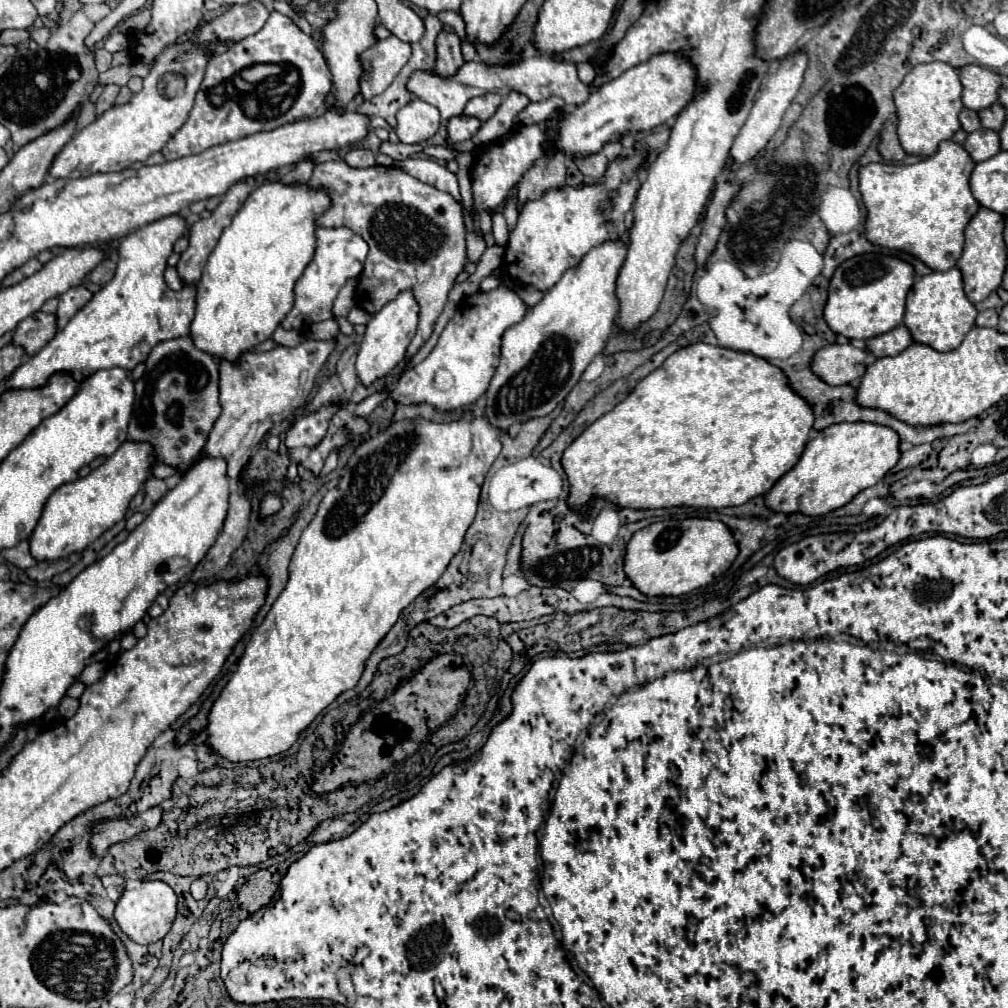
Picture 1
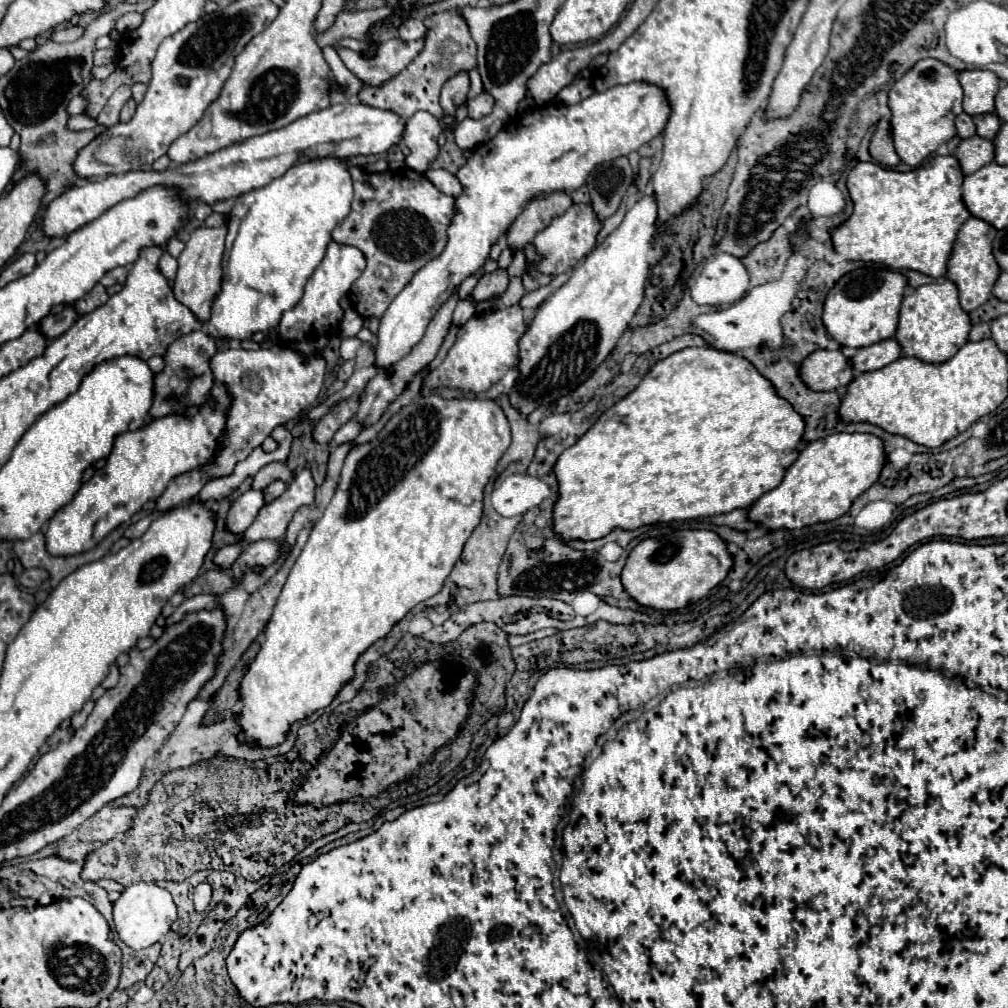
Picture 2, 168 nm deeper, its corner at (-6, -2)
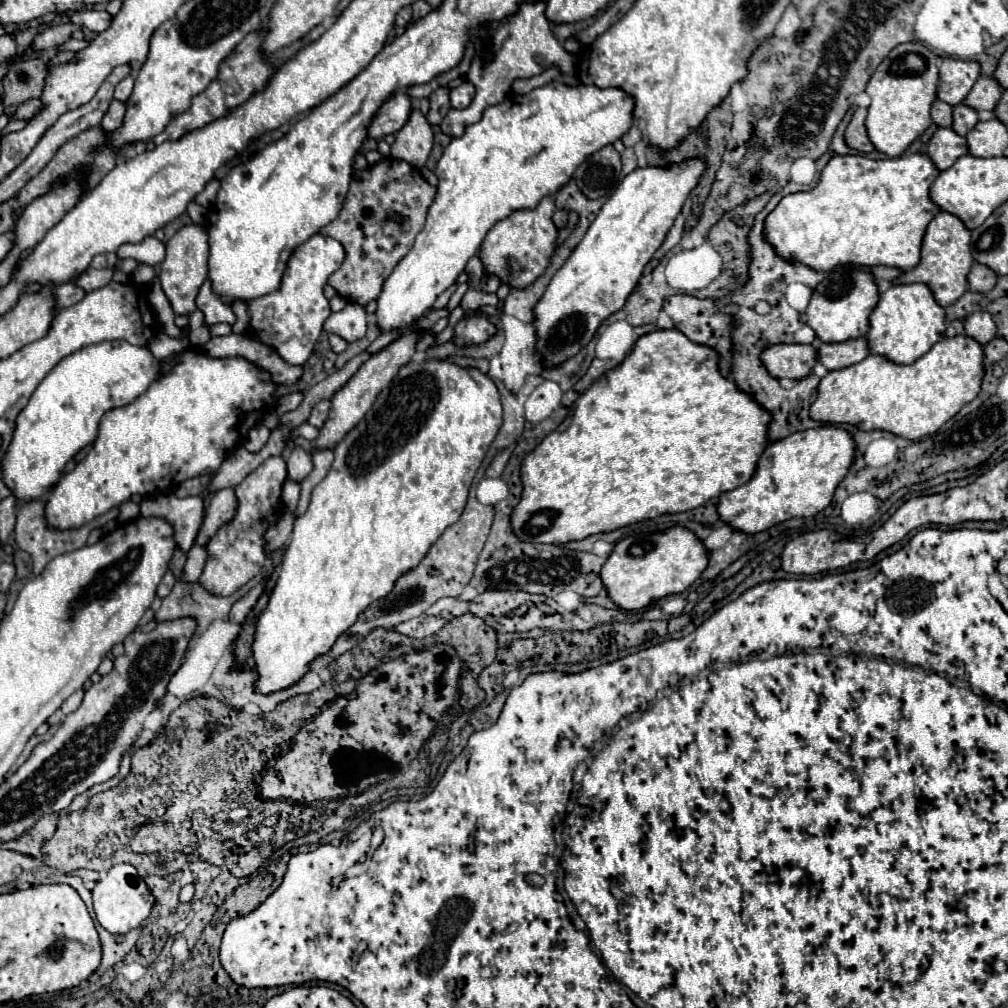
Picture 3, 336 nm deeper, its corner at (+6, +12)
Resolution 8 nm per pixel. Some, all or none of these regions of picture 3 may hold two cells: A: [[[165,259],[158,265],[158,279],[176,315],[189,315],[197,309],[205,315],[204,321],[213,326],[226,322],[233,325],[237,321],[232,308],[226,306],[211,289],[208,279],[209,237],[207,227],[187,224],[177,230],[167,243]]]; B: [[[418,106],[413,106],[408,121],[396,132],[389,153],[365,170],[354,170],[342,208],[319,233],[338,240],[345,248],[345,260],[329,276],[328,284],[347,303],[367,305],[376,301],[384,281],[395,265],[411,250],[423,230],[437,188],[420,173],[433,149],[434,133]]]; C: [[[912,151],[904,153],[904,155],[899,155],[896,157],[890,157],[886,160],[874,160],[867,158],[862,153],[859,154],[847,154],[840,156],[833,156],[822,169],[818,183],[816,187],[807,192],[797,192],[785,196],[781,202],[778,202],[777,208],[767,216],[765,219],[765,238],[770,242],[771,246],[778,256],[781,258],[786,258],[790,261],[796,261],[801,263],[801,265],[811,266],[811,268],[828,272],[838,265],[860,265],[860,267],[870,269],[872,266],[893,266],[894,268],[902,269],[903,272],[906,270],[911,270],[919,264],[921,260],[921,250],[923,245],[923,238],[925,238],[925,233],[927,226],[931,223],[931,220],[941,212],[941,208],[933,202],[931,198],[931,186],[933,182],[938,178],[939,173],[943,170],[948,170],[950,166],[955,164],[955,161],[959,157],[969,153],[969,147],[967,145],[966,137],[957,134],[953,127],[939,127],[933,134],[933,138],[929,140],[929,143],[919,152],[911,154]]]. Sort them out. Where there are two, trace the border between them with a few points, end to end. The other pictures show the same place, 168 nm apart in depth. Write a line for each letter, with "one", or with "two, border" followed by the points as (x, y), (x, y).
A: two, border (208, 279), (200, 286), (196, 294), (195, 302), (198, 308)
B: two, border (387, 155), (404, 159), (419, 169)
C: two, border (923, 149), (926, 155), (942, 170)

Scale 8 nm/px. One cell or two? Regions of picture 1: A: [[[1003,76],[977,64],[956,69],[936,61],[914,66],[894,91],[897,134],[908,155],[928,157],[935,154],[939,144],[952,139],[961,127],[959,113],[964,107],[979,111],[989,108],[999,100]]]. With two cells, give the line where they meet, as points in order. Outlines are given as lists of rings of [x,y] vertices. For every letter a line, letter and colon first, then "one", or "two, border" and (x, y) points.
A: two, border (958, 69), (958, 78), (962, 86), (961, 100), (964, 106)

